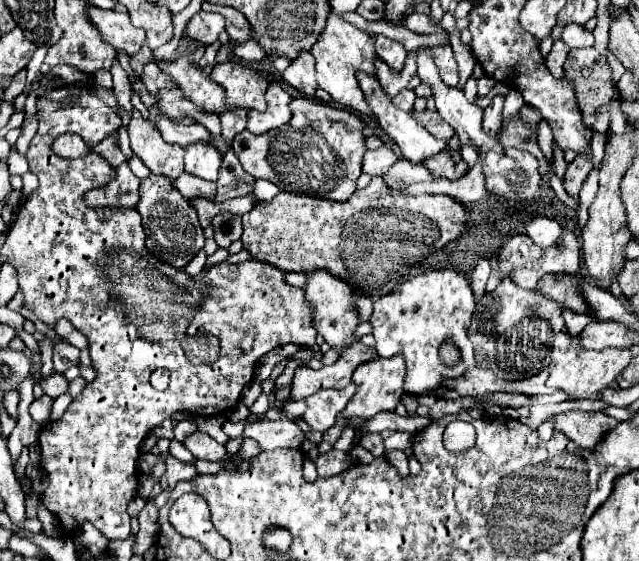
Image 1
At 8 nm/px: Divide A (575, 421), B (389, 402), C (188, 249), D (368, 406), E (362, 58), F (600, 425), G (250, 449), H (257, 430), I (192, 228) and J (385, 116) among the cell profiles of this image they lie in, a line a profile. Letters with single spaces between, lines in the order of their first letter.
A F
B D
C I
E
G
H
J

